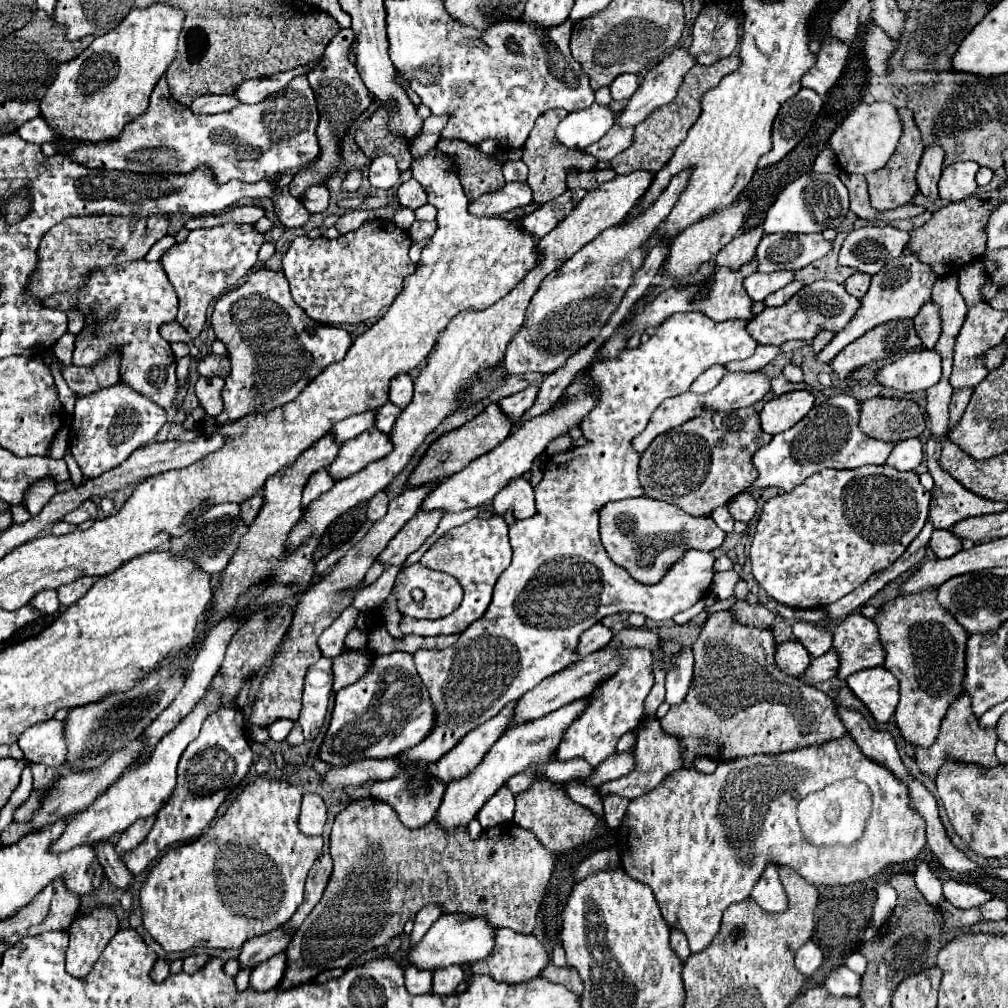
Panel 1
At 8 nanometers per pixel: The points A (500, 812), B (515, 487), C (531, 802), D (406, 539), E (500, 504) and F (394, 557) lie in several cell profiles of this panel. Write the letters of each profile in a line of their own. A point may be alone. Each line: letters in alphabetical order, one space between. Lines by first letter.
A
B E
C
D F

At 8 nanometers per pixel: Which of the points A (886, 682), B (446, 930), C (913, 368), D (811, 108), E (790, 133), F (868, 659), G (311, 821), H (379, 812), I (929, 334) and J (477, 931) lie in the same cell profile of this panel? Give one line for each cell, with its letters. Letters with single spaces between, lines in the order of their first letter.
A
B J
C
D E
F
G
H
I

